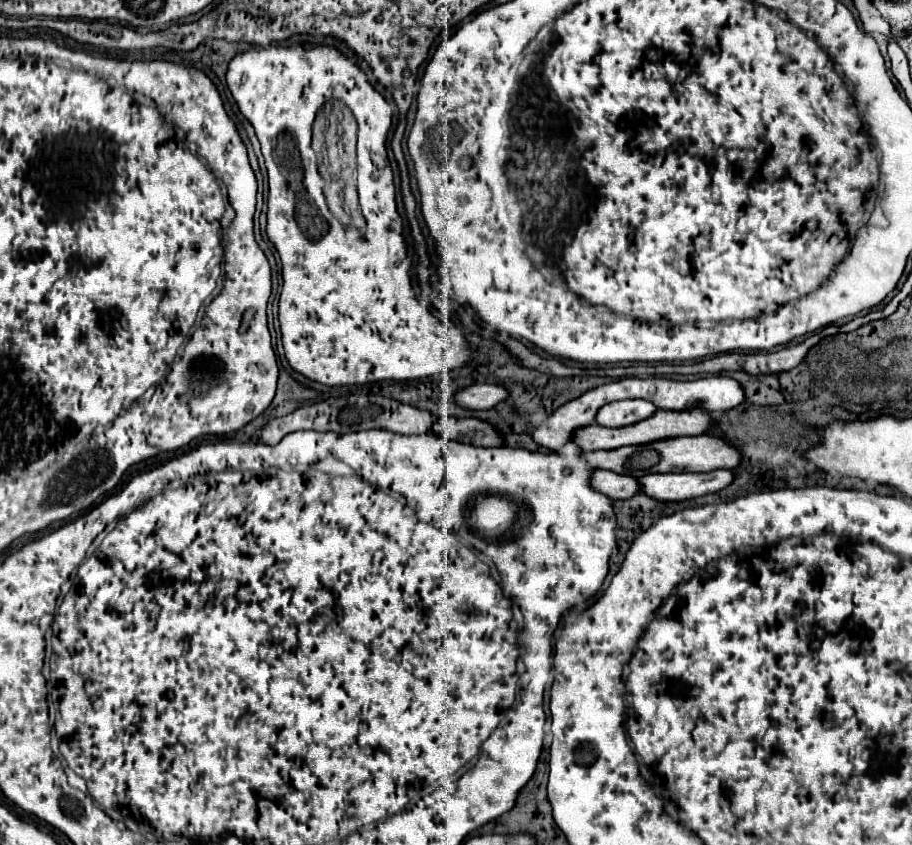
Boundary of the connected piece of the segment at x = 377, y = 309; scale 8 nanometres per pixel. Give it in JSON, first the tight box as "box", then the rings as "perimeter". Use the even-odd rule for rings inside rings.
{"box":[227,45,471,387],"perimeter":[[[271,45],[271,47],[257,47],[251,51],[245,51],[241,55],[237,55],[231,63],[229,63],[229,71],[227,71],[227,87],[239,107],[239,111],[243,113],[243,117],[253,125],[255,135],[261,143],[261,151],[265,157],[265,167],[267,167],[267,175],[269,175],[269,199],[267,199],[267,237],[269,241],[275,245],[275,249],[279,251],[281,257],[281,273],[283,273],[283,289],[281,289],[281,297],[279,297],[279,327],[281,327],[281,341],[283,341],[283,349],[285,349],[285,357],[289,361],[289,365],[299,371],[301,375],[329,385],[329,387],[337,387],[337,385],[365,385],[365,383],[375,383],[375,381],[407,381],[407,379],[423,379],[423,377],[431,377],[437,373],[443,373],[447,369],[459,369],[463,367],[469,359],[471,359],[471,345],[465,341],[463,333],[459,326],[451,320],[443,323],[441,319],[437,319],[435,315],[431,315],[425,307],[419,305],[413,289],[411,289],[411,281],[409,281],[409,257],[405,251],[405,241],[403,241],[403,227],[401,227],[401,217],[395,209],[395,187],[393,187],[393,173],[391,167],[387,163],[387,153],[385,153],[385,139],[391,127],[391,117],[393,111],[387,105],[387,101],[369,85],[367,75],[355,65],[351,63],[345,55],[341,55],[337,49],[333,47],[321,47],[321,45],[293,45],[293,47],[279,47],[279,45]],[[327,99],[341,101],[352,111],[357,125],[359,125],[359,141],[357,141],[357,193],[359,193],[359,205],[361,205],[361,215],[365,217],[365,229],[359,233],[347,231],[341,221],[337,221],[335,215],[331,215],[327,203],[325,203],[325,195],[323,195],[323,185],[325,181],[321,179],[319,171],[317,171],[317,161],[315,161],[315,153],[311,149],[311,125],[315,121],[317,111],[323,107],[323,103]],[[291,177],[303,177],[303,191],[295,191],[291,187]]]}

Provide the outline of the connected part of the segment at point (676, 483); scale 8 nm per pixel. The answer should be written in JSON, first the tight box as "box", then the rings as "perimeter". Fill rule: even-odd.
{"box":[637,471,731,501],"perimeter":[[[731,471],[711,473],[651,473],[637,479],[641,493],[657,501],[685,501],[715,493],[731,483]]]}

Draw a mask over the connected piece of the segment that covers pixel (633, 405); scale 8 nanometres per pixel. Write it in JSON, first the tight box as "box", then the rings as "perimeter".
{"box":[595,399,657,427],"perimeter":[[[627,399],[627,401],[613,401],[603,405],[597,411],[595,421],[603,427],[625,427],[637,421],[651,417],[657,407],[645,399]]]}

